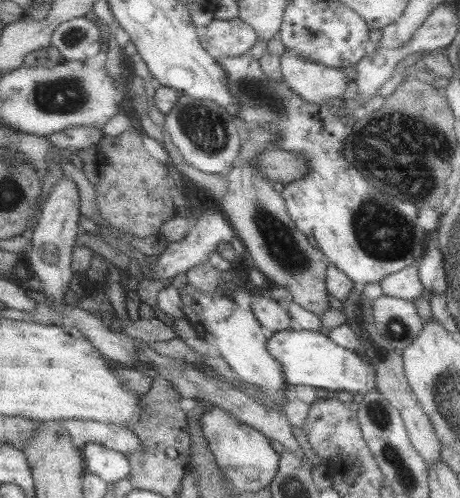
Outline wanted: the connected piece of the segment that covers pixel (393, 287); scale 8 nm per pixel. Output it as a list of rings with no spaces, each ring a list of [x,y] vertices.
[[[406,266],[396,273],[384,277],[379,283],[382,294],[414,301],[416,296],[426,294],[418,278],[417,267]]]

